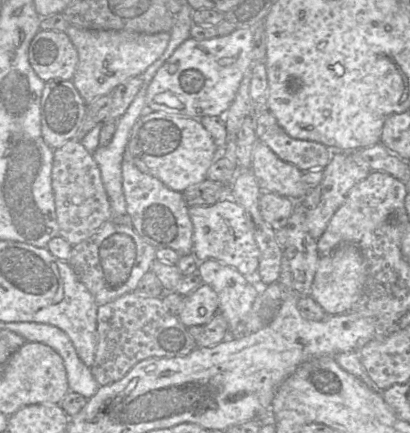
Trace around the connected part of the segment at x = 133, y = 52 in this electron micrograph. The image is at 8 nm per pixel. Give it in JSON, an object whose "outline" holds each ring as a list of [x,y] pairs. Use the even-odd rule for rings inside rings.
{"outline":[[[69,25],[65,32],[79,57],[72,82],[86,104],[143,74],[164,53],[170,40],[170,32],[145,34],[126,30],[89,30],[74,25]]]}

